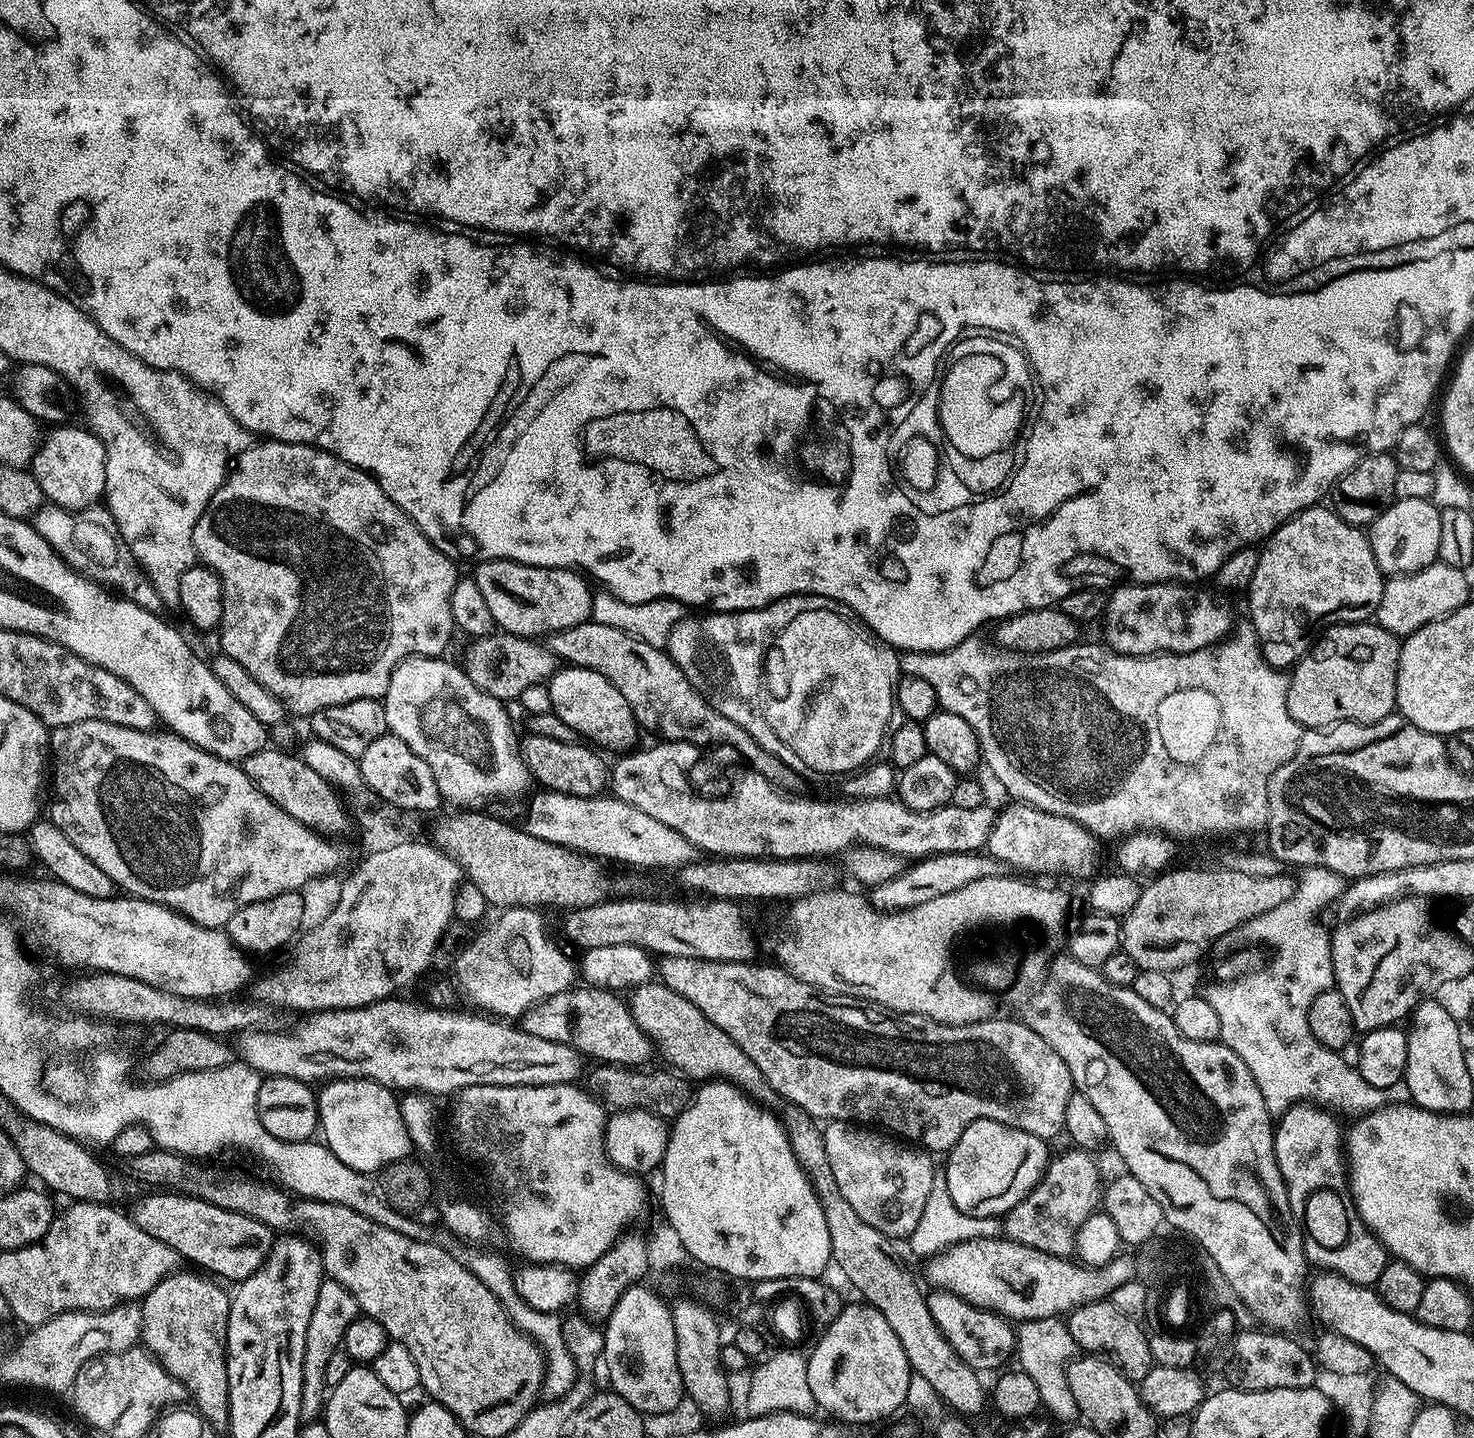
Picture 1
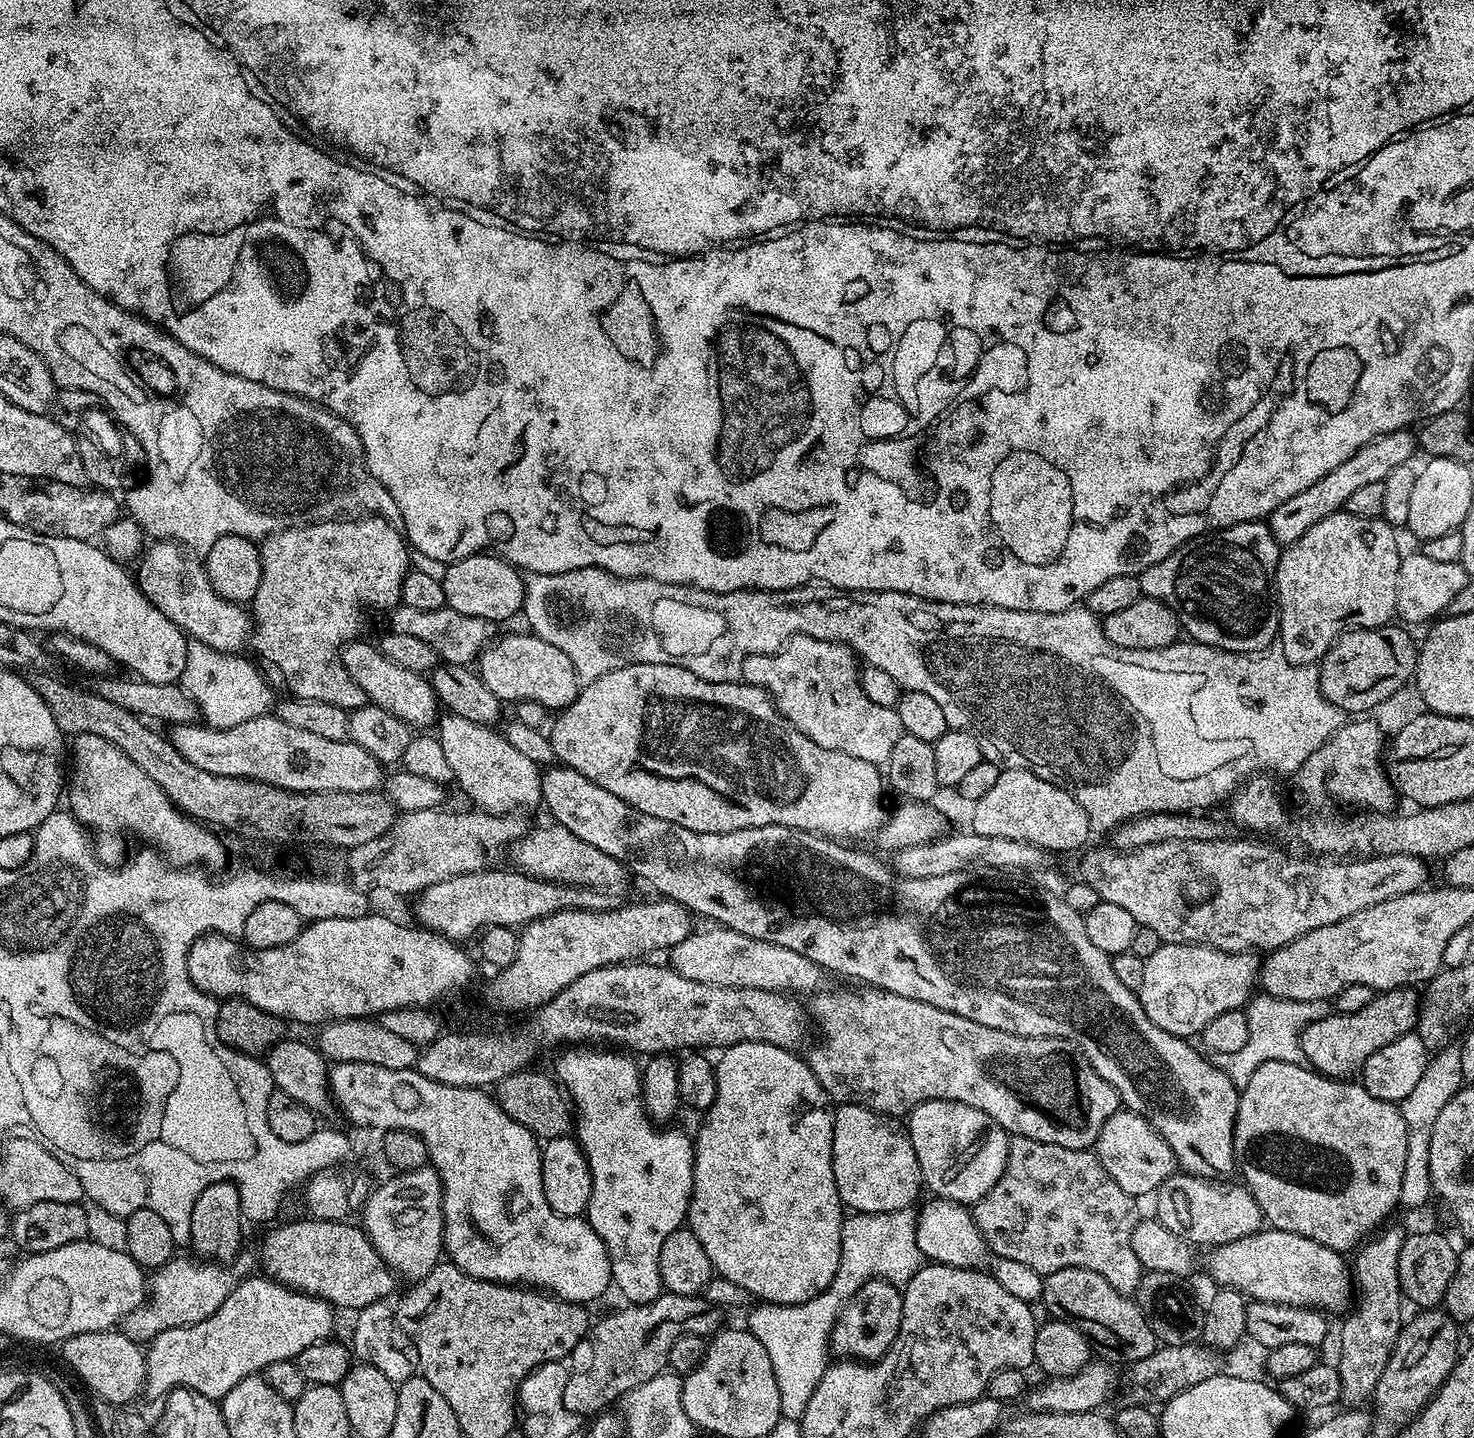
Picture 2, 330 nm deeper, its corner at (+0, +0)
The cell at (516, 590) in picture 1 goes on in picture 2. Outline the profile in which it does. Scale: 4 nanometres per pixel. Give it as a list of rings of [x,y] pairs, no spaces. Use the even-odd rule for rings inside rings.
[[[477,554],[456,560],[443,569],[444,603],[458,610],[458,614],[470,614],[499,622],[508,620],[524,607],[524,581],[521,569],[495,554]]]

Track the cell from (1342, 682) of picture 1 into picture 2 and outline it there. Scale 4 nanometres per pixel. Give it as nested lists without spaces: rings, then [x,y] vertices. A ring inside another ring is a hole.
[[[1392,627],[1346,630],[1319,661],[1322,694],[1345,714],[1371,713],[1371,708],[1386,703],[1407,680],[1409,683],[1415,677],[1417,641],[1412,641],[1407,627]]]

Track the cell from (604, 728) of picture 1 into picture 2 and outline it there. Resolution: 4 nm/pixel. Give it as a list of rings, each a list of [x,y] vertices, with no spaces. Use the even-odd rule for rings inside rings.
[[[524,632],[504,636],[501,640],[493,639],[490,646],[485,647],[478,657],[478,674],[482,682],[494,690],[501,702],[542,702],[542,706],[549,710],[562,710],[570,706],[582,687],[580,676],[574,670],[574,662],[570,662],[558,646],[550,646],[550,642],[540,636]]]

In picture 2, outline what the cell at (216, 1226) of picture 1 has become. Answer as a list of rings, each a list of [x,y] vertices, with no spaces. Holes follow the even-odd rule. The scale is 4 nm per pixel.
[[[296,1220],[293,1224],[280,1224],[264,1240],[258,1251],[263,1271],[273,1280],[317,1296],[327,1304],[340,1308],[359,1310],[387,1301],[396,1288],[397,1273],[374,1250],[363,1227],[343,1220]]]

